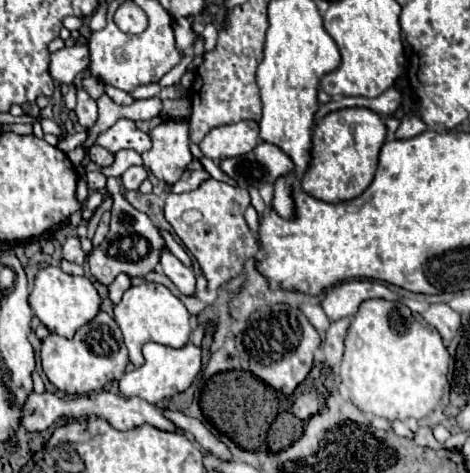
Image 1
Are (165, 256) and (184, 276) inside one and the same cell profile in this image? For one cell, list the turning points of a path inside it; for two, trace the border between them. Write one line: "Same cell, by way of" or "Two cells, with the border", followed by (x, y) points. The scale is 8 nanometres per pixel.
Same cell, by way of (186, 274)

